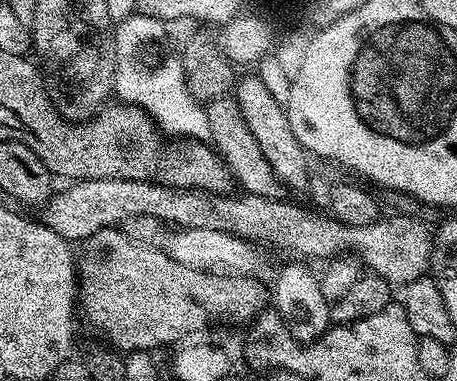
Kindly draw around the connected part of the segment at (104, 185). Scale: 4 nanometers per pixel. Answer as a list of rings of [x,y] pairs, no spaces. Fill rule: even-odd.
[[[85,178],[73,181],[65,190],[57,189],[47,202],[43,203],[42,221],[58,236],[67,238],[69,243],[80,244],[94,232],[119,227],[130,216],[154,216],[162,223],[171,224],[176,228],[210,228],[221,230],[227,234],[237,234],[240,238],[257,240],[266,238],[288,250],[294,250],[295,255],[308,258],[324,258],[331,260],[345,252],[351,252],[371,273],[378,275],[385,283],[393,282],[396,288],[402,288],[407,282],[425,277],[429,273],[432,261],[432,234],[416,218],[407,218],[404,214],[396,214],[393,218],[377,217],[374,222],[361,226],[346,224],[338,219],[324,214],[311,214],[292,202],[279,202],[279,197],[254,196],[247,192],[229,192],[227,194],[211,194],[209,190],[177,190],[175,186],[157,184],[142,178]]]

